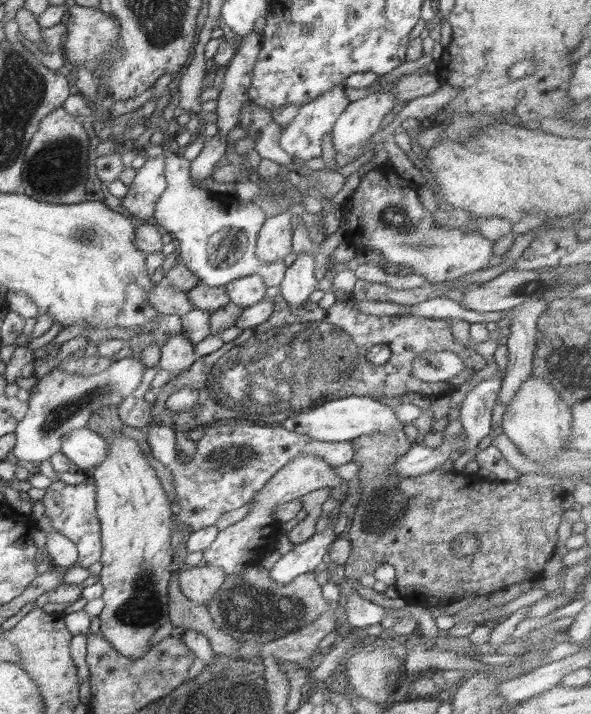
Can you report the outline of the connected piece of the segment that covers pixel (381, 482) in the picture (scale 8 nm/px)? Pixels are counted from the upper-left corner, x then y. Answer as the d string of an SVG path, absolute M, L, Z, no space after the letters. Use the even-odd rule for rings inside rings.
M403 428L390 429L390 433L367 434L354 438L352 443L352 461L359 465L357 475L363 484L363 492L348 530L352 550L347 560L346 578L358 581L365 575L372 575L378 565L390 563L397 572L396 590L408 605L435 607L436 604L451 604L464 598L484 601L492 593L542 577L544 564L558 547L557 527L565 511L562 501L568 495L564 488L538 489L518 481L492 481L481 472L460 474L442 467L426 476L398 478L394 476L394 463L412 445ZM466 532L478 536L478 550L468 556L458 556L454 554L452 541Z

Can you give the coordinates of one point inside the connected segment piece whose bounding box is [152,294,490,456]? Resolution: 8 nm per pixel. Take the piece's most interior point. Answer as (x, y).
(301, 357)

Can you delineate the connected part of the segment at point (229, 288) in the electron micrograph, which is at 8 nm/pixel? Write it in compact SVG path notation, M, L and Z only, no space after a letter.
M252 274L248 277L238 278L229 282L225 285L225 288L230 304L245 309L264 300L268 286L266 286L262 276Z

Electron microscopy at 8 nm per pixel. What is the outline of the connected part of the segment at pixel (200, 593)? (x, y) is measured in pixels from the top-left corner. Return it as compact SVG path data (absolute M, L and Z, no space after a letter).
M195 566L192 570L184 570L177 574L177 582L181 592L198 607L205 608L227 575L222 568L217 566Z

